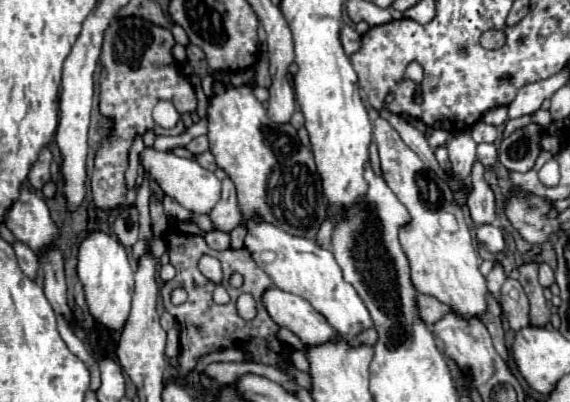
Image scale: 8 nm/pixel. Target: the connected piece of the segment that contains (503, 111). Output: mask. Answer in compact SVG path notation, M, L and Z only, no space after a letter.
M497 106L497 108L491 108L483 114L481 118L485 124L493 124L493 126L501 126L507 122L507 108L505 106Z

